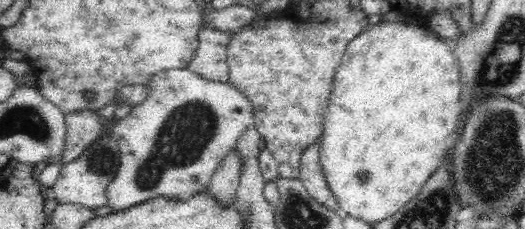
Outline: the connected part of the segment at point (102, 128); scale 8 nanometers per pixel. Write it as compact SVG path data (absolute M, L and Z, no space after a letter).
M83 109L64 115L66 138L60 158L62 165L75 160L94 140L109 134L108 121L94 111Z

